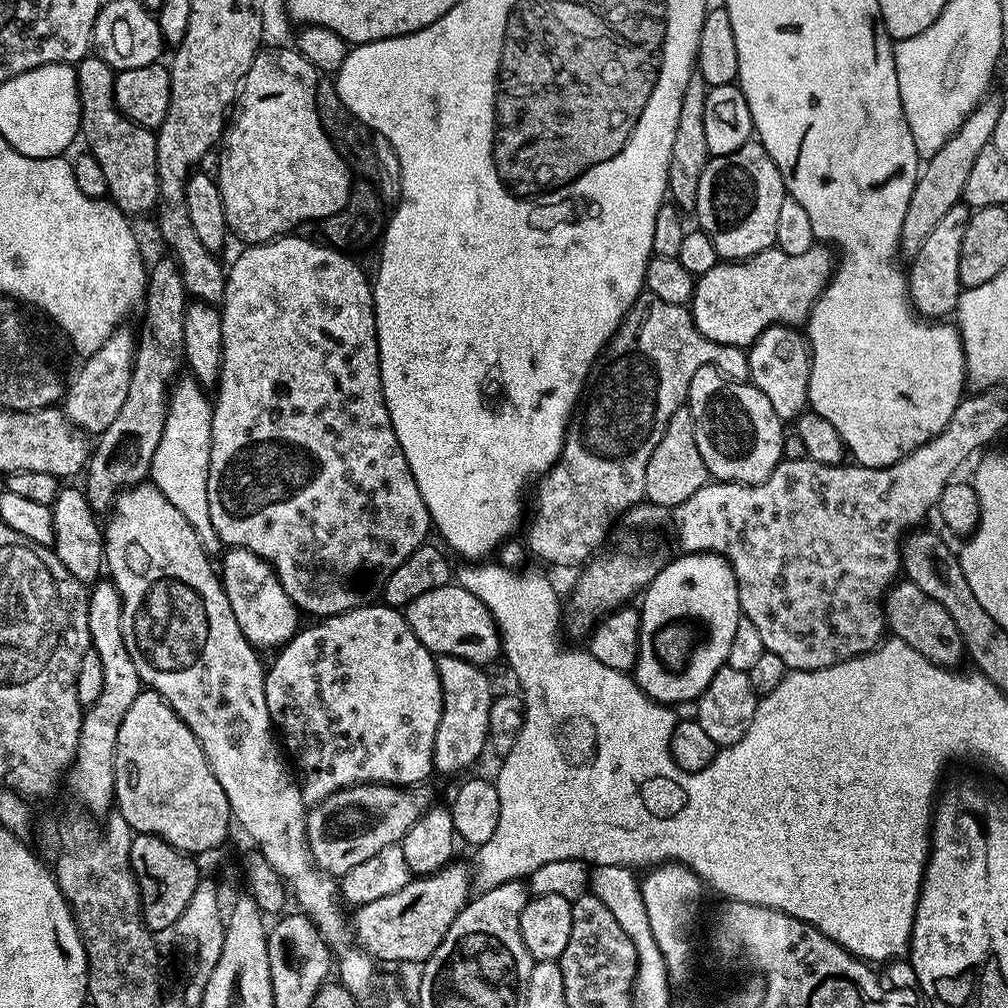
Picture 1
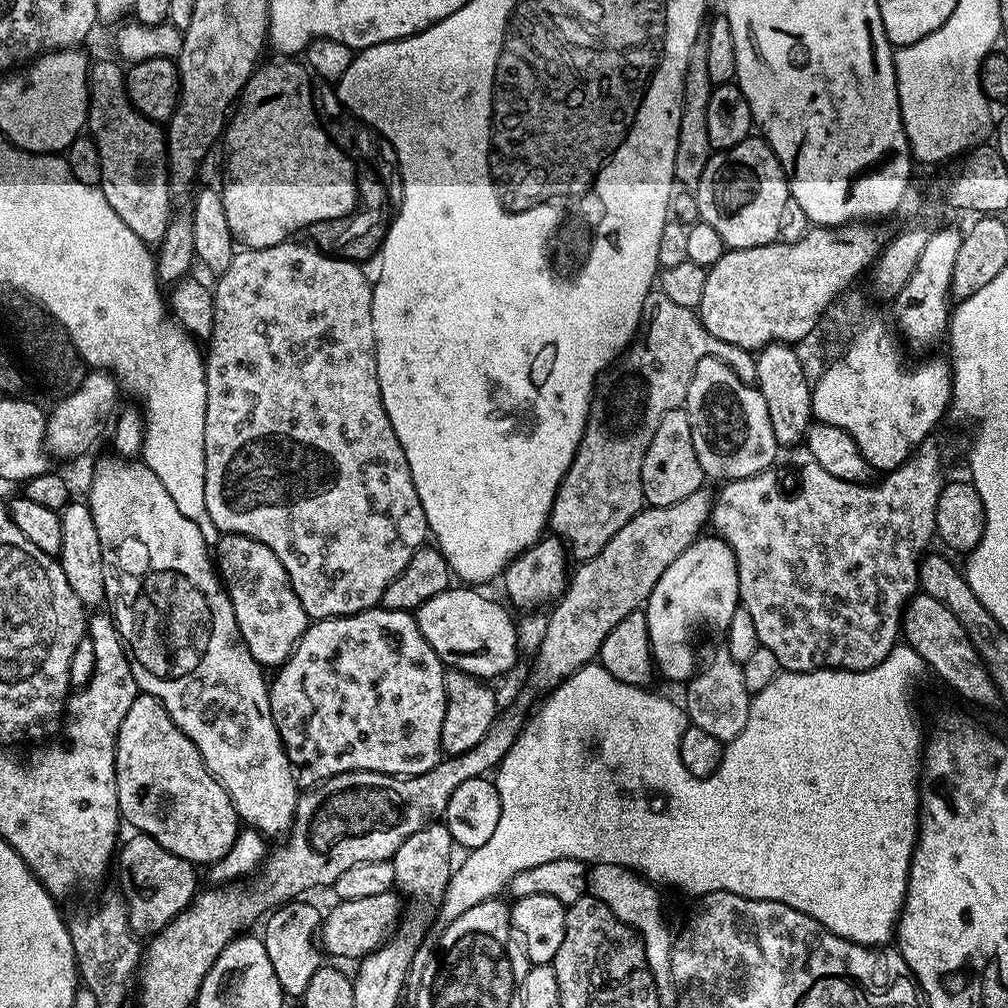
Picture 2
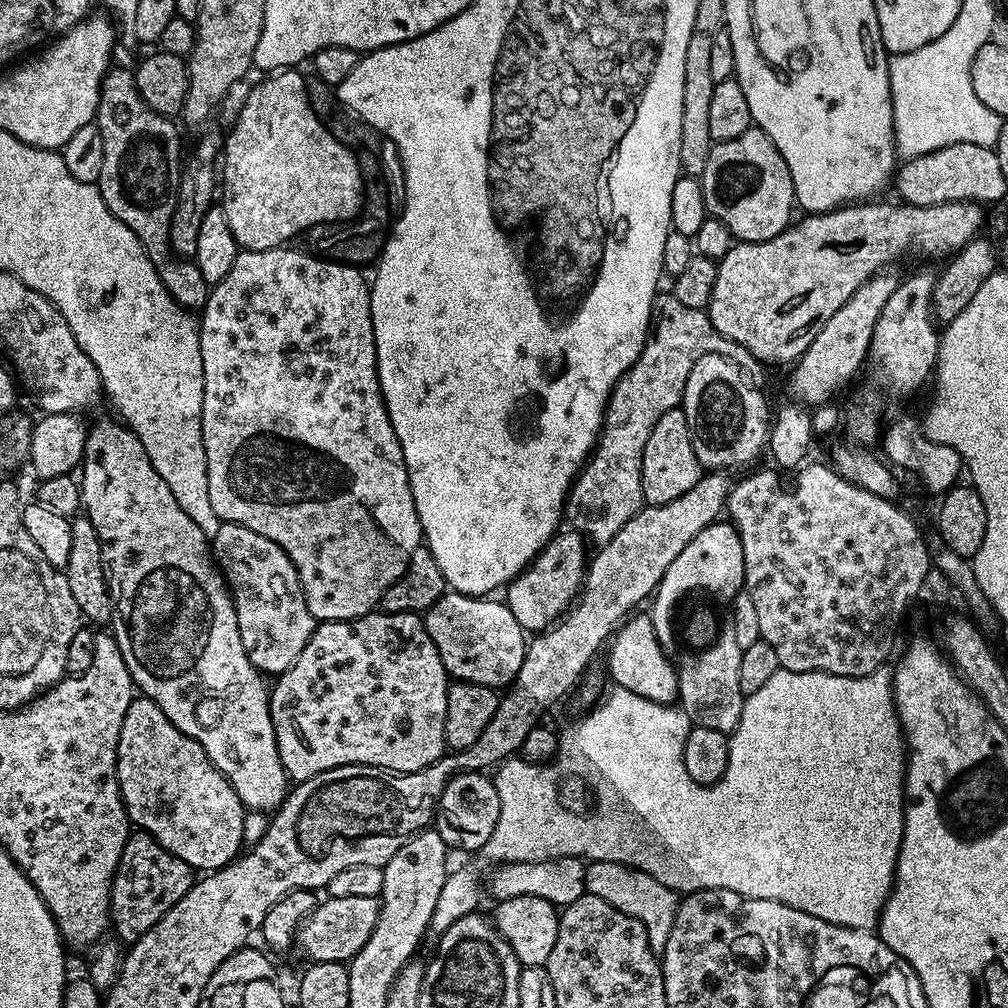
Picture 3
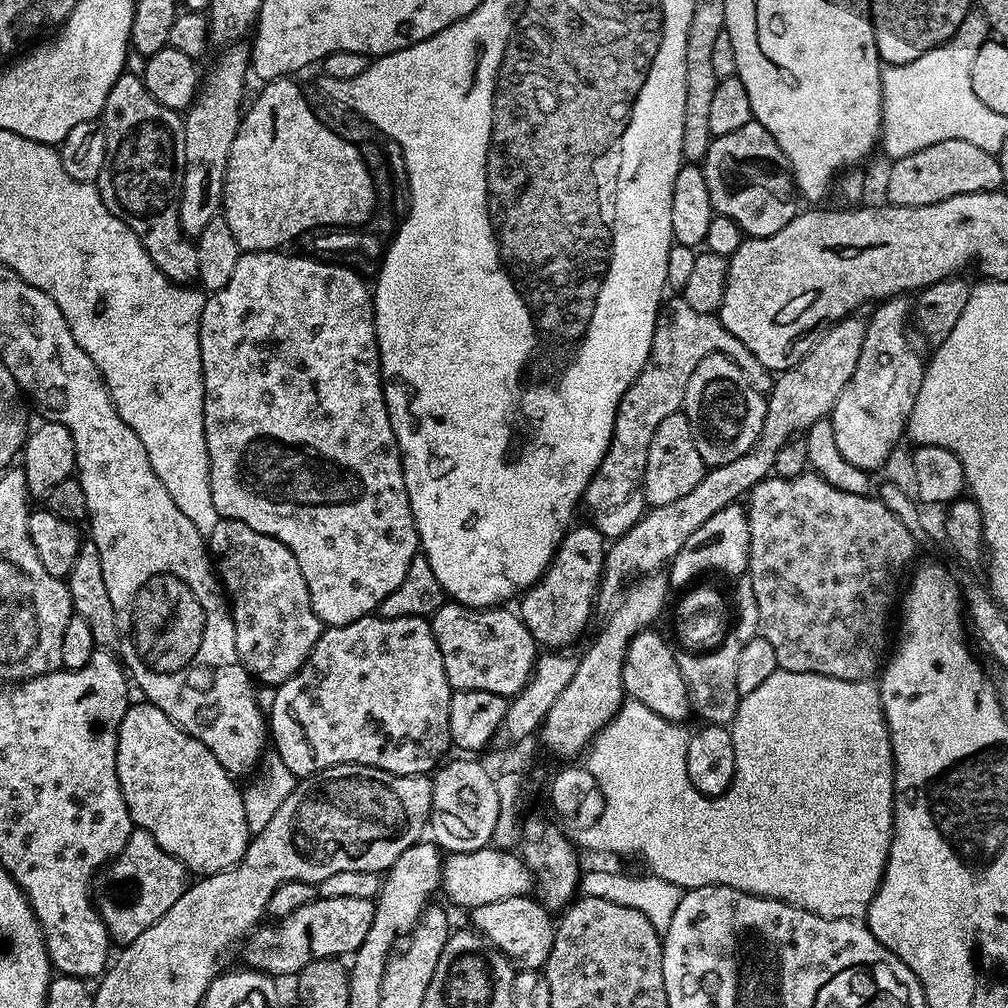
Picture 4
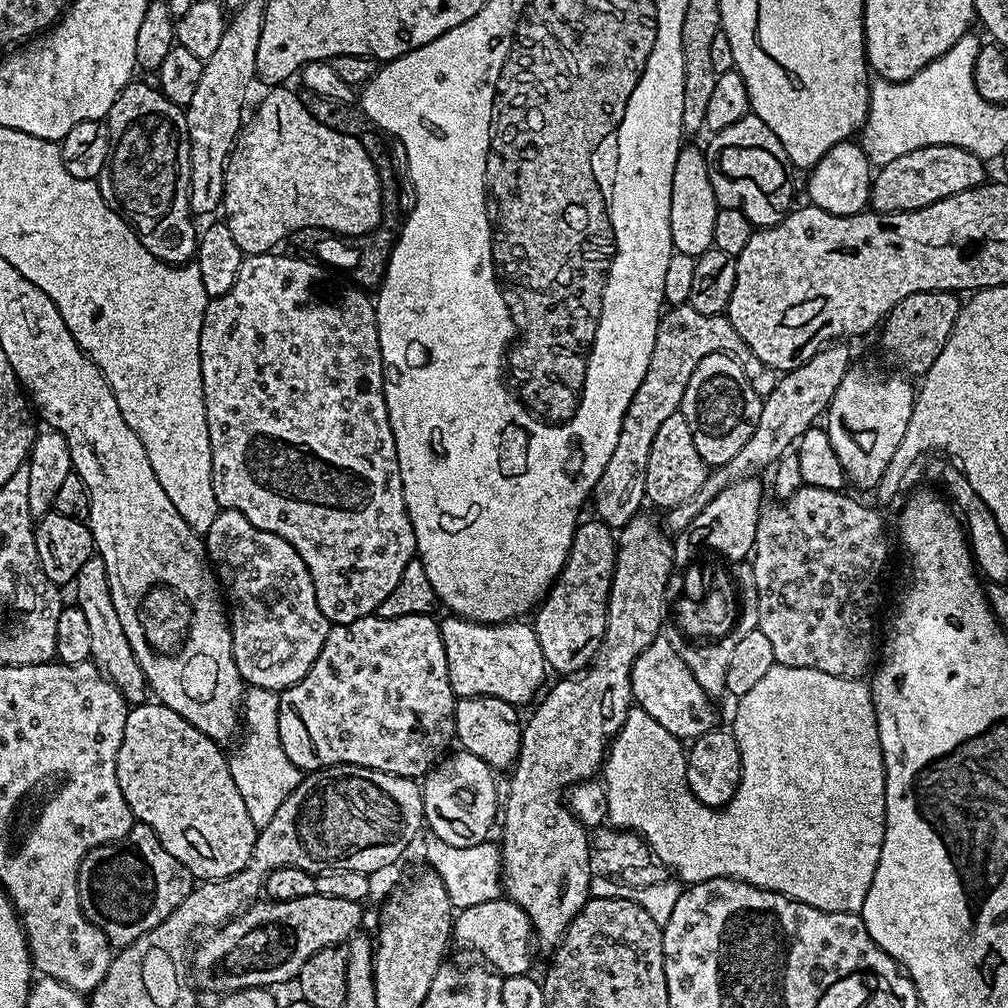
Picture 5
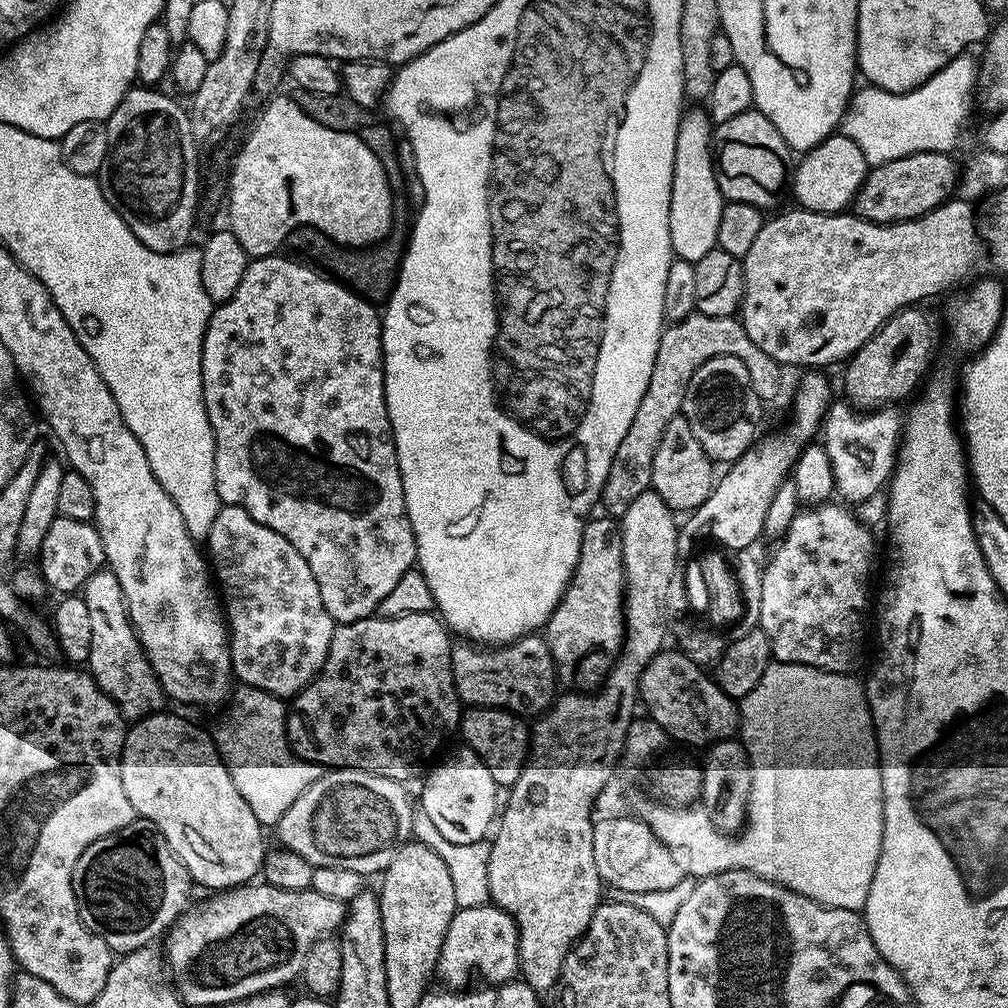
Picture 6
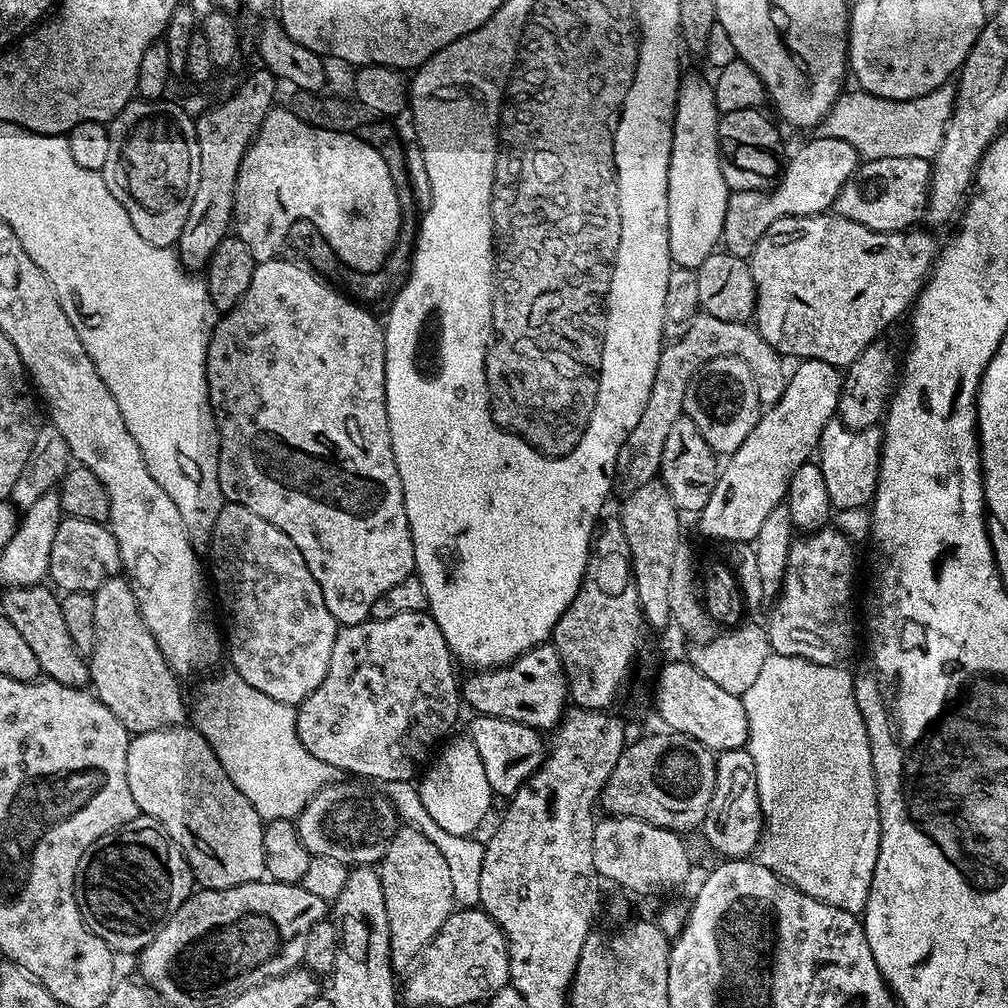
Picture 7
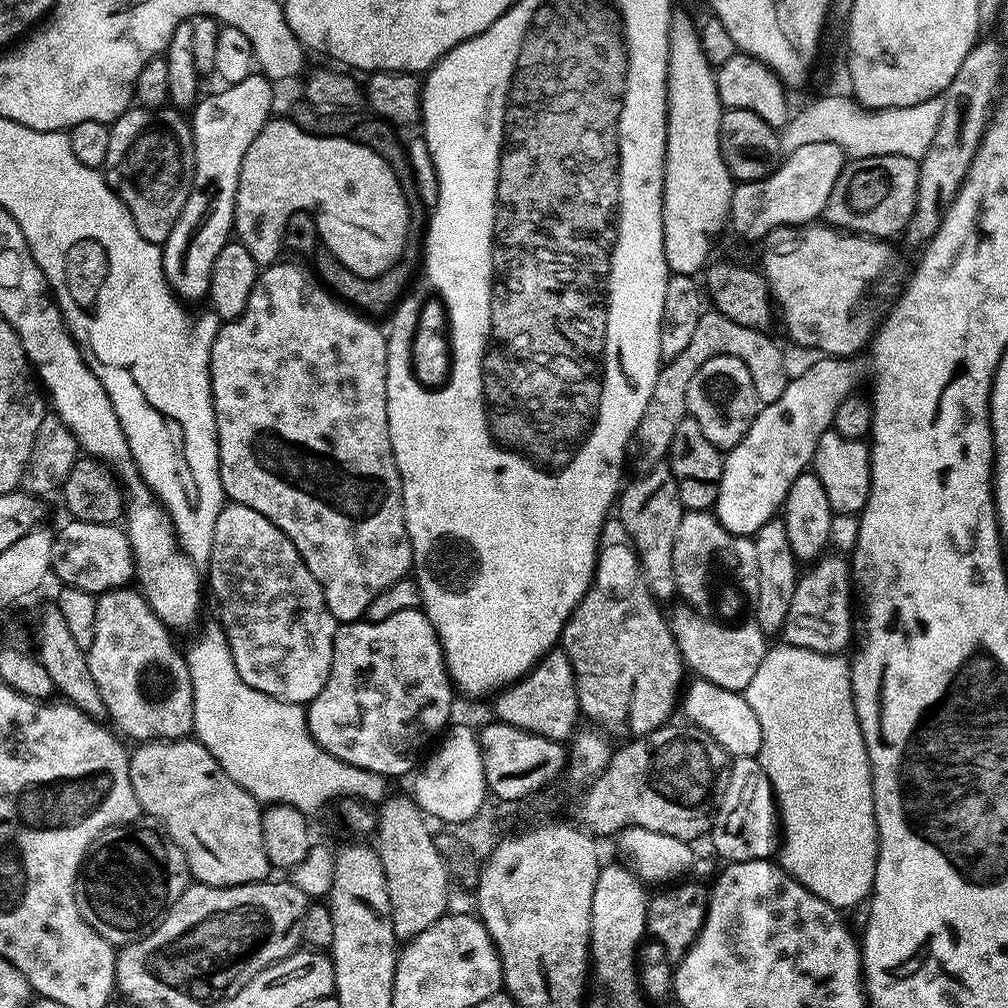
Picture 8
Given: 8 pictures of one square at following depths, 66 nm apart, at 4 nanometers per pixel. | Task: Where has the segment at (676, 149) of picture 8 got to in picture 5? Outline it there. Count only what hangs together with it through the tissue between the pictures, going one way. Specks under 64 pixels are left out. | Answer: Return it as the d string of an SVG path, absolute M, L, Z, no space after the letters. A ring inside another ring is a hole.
M681 147L674 162L674 178L670 194L670 230L673 249L698 257L713 247L714 222L718 209L714 186L710 186L710 170L703 151L698 147Z

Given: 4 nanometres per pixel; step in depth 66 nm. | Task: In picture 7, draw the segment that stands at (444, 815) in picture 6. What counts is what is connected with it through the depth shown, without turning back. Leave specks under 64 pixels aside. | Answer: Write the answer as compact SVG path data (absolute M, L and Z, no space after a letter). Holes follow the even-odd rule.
M461 734L457 740L451 740L435 753L426 771L419 777L420 797L422 806L426 806L426 814L430 814L442 830L450 830L450 834L459 836L471 836L492 808L492 783L486 778L482 758L478 758L478 746L474 746L471 736Z

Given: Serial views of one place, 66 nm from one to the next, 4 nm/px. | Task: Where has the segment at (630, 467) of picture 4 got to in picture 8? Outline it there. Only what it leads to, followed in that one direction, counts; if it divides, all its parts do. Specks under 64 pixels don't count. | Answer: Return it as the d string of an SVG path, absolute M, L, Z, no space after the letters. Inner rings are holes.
M706 310L702 318L698 318L698 326L690 337L690 343L678 358L667 361L658 374L658 382L654 382L654 390L650 393L650 402L646 402L646 410L642 410L642 422L634 430L628 443L626 460L643 474L652 468L661 467L667 461L670 442L674 442L674 433L678 431L678 422L685 415L688 403L686 390L694 374L710 358L729 356L738 358L750 370L750 378L754 378L754 390L757 401L761 405L774 402L782 398L782 390L786 390L790 379L788 364L784 361L784 352L768 337L767 331L750 326L738 326L738 322L730 322L722 313Z

